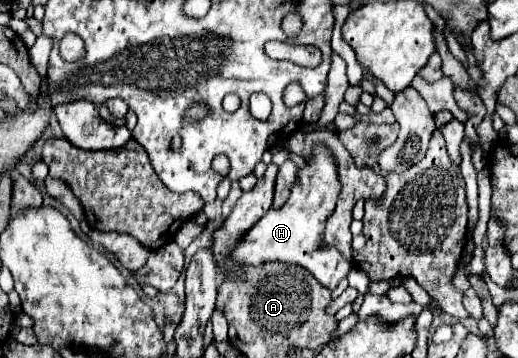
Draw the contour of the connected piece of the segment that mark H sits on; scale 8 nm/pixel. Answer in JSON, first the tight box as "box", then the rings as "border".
{"box":[230,143,354,289],"border":[[[324,143],[312,147],[312,157],[306,159],[306,167],[298,169],[296,183],[290,189],[288,201],[280,209],[270,209],[236,245],[230,259],[236,263],[234,273],[240,273],[244,265],[260,265],[266,261],[284,261],[306,267],[324,287],[336,289],[336,285],[350,273],[354,267],[348,259],[336,251],[336,247],[324,245],[324,223],[332,215],[340,193],[340,181],[336,171],[336,159]]]}

